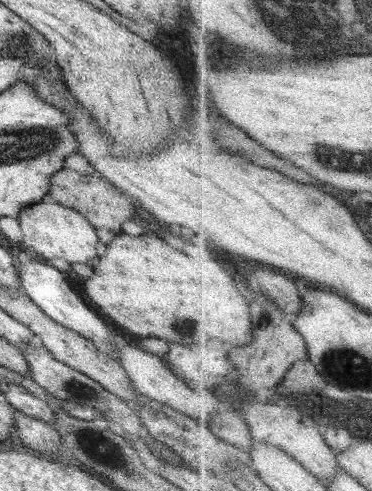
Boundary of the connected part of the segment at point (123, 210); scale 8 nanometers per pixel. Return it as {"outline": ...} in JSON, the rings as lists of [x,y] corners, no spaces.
{"outline":[[[63,168],[50,176],[48,197],[62,206],[82,213],[96,229],[106,228],[115,234],[120,234],[122,223],[136,214],[130,198],[114,184],[97,174],[85,175],[68,168]]]}

